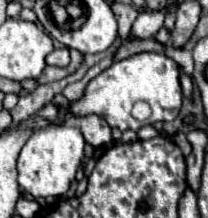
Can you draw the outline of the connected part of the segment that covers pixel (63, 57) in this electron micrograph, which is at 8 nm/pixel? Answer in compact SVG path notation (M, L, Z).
M57 48L47 56L47 64L51 66L61 66L65 68L69 64L69 50L67 48Z

